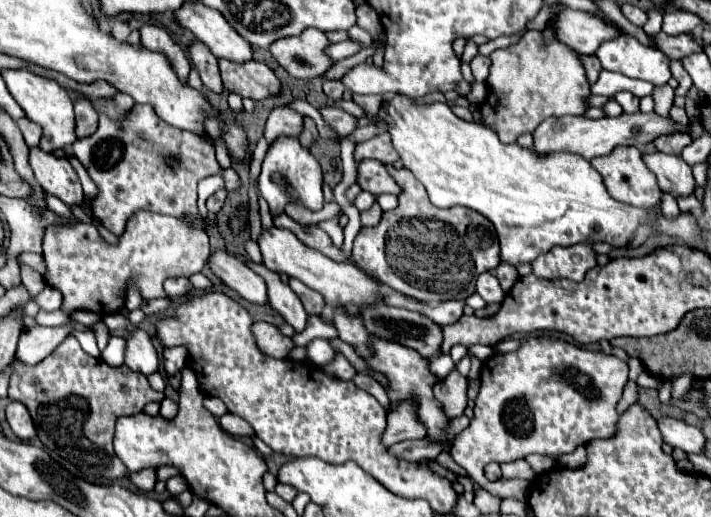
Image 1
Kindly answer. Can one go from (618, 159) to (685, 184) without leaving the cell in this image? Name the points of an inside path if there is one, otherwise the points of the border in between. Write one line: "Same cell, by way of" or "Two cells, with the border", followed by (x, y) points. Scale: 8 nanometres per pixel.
Two cells, with the border (643, 155), (644, 163), (646, 163), (648, 169), (652, 173), (654, 173), (654, 175), (656, 175), (658, 185), (660, 186), (660, 189), (663, 192)

